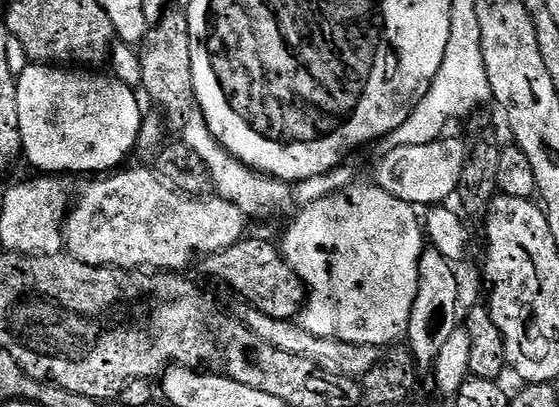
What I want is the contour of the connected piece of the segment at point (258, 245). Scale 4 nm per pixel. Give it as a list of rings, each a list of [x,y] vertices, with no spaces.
[[[244,237],[236,245],[215,255],[205,256],[202,267],[218,283],[231,287],[246,303],[251,303],[262,315],[270,319],[290,319],[299,314],[305,304],[307,290],[305,283],[288,265],[277,246],[262,239]]]

